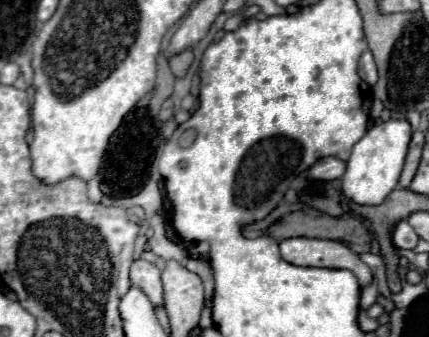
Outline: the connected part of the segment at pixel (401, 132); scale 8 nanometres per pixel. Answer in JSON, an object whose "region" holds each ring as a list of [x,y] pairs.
{"region":[[[389,119],[383,123],[375,123],[351,151],[347,171],[341,177],[345,197],[353,199],[359,205],[379,205],[379,201],[383,201],[383,197],[387,197],[387,193],[397,187],[411,135],[413,131],[407,119]]]}

